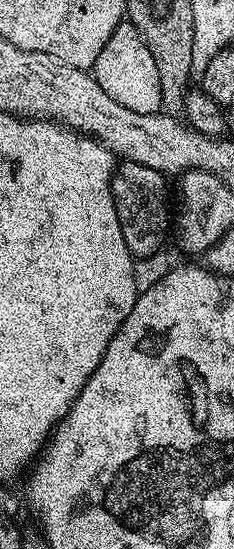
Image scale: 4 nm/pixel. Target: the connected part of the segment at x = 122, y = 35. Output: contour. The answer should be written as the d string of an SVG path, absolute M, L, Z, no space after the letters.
M121 26L110 34L110 42L102 46L102 54L98 54L94 75L98 86L114 98L114 102L122 102L126 110L134 110L134 114L150 114L161 111L160 87L158 86L158 70L154 66L154 54L146 46L146 42L131 26Z

